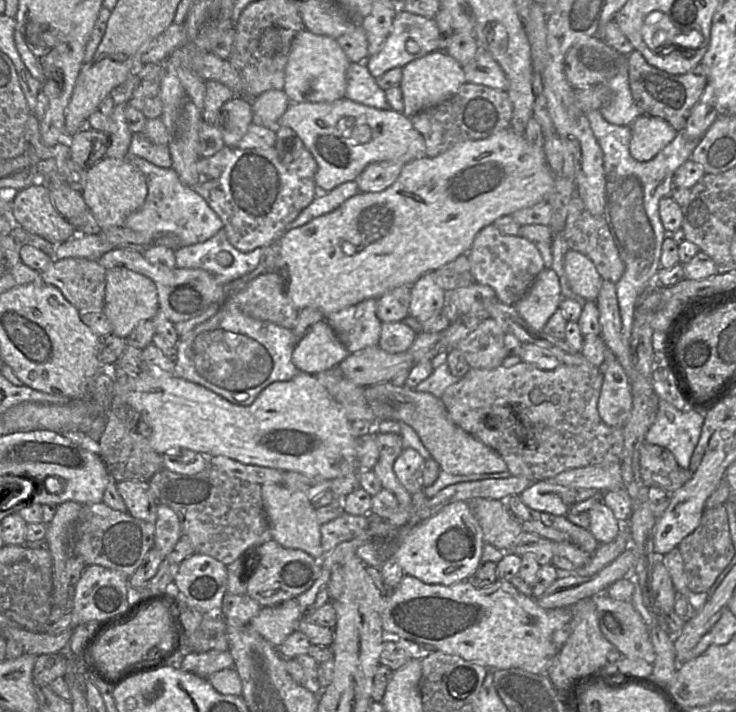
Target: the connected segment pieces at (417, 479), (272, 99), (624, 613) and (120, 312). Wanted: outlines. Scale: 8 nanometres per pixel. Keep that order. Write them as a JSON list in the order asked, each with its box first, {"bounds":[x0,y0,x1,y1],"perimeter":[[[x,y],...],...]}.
[{"bounds":[393,448,425,494],"perimeter":[[[404,448],[396,458],[393,470],[399,482],[410,494],[423,491],[422,469],[425,459],[414,449]]]},{"bounds":[251,89,289,129],"perimeter":[[[269,89],[251,100],[253,123],[276,129],[276,122],[289,105],[289,98],[282,89]]]},{"bounds":[592,594,655,665],"perimeter":[[[599,594],[592,598],[597,610],[599,627],[603,636],[614,645],[626,658],[641,659],[654,665],[655,653],[648,634],[648,629],[640,615],[629,603],[614,600],[606,594]]]},{"bounds":[103,268,159,338],"perimeter":[[[126,268],[108,269],[105,274],[103,312],[112,325],[112,335],[126,338],[140,322],[151,320],[159,311],[157,289],[151,279]]]}]

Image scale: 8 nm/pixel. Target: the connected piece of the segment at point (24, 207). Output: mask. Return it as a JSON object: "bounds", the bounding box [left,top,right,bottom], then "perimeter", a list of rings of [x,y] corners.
{"bounds":[12,183,78,246],"perimeter":[[[33,183],[12,196],[16,222],[27,232],[38,235],[56,246],[78,234],[54,207],[45,184]]]}

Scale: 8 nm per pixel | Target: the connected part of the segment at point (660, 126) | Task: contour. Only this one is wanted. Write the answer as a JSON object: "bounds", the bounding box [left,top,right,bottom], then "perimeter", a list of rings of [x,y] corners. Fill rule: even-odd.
{"bounds":[629,115,677,162],"perimeter":[[[648,115],[639,116],[629,127],[631,129],[629,152],[631,157],[639,162],[652,159],[677,134],[666,121]]]}

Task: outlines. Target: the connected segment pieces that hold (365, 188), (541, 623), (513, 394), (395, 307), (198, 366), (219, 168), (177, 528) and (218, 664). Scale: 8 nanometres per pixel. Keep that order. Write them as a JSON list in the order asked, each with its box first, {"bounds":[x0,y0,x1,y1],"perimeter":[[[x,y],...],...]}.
[{"bounds":[355,161,405,192],"perimeter":[[[383,161],[369,164],[355,179],[359,192],[380,192],[391,186],[399,177],[405,163]]]},{"bounds":[381,575,572,676],"perimeter":[[[404,575],[399,585],[385,598],[381,619],[385,633],[432,646],[434,651],[459,656],[490,671],[519,668],[547,676],[548,669],[560,649],[554,645],[552,635],[570,623],[572,606],[543,609],[535,598],[520,593],[509,581],[499,579],[489,586],[476,588],[467,580],[445,586],[426,584],[413,576]]]},{"bounds":[440,362,623,482],"perimeter":[[[520,362],[510,368],[470,368],[460,380],[445,389],[440,399],[454,424],[495,450],[506,462],[511,476],[535,482],[569,469],[621,462],[623,427],[606,424],[598,412],[602,383],[600,369],[593,366],[557,366],[544,370]]]},{"bounds":[376,286,410,322],"perimeter":[[[400,286],[377,299],[376,314],[381,322],[402,322],[409,316],[410,286]]]},{"bounds":[174,294,301,406],"perimeter":[[[230,294],[216,314],[179,336],[174,375],[204,386],[233,404],[247,406],[269,384],[287,381],[301,372],[292,361],[298,340],[289,329],[244,314]]]},{"bounds":[191,145,318,252],"perimeter":[[[225,145],[214,155],[201,157],[197,162],[196,171],[197,179],[191,188],[203,197],[219,216],[228,241],[241,252],[249,252],[258,247],[267,247],[278,240],[287,225],[317,195],[318,187],[314,180],[317,163],[305,145],[298,158],[290,163],[284,163],[280,159],[274,146],[241,149]]]},{"bounds":[153,503,182,558],"perimeter":[[[158,503],[153,547],[164,558],[173,550],[182,536],[180,521],[176,513],[169,506]]]},{"bounds":[179,651,234,678],"perimeter":[[[229,651],[189,652],[181,659],[179,667],[186,672],[208,678],[217,671],[234,667],[234,661]]]}]

